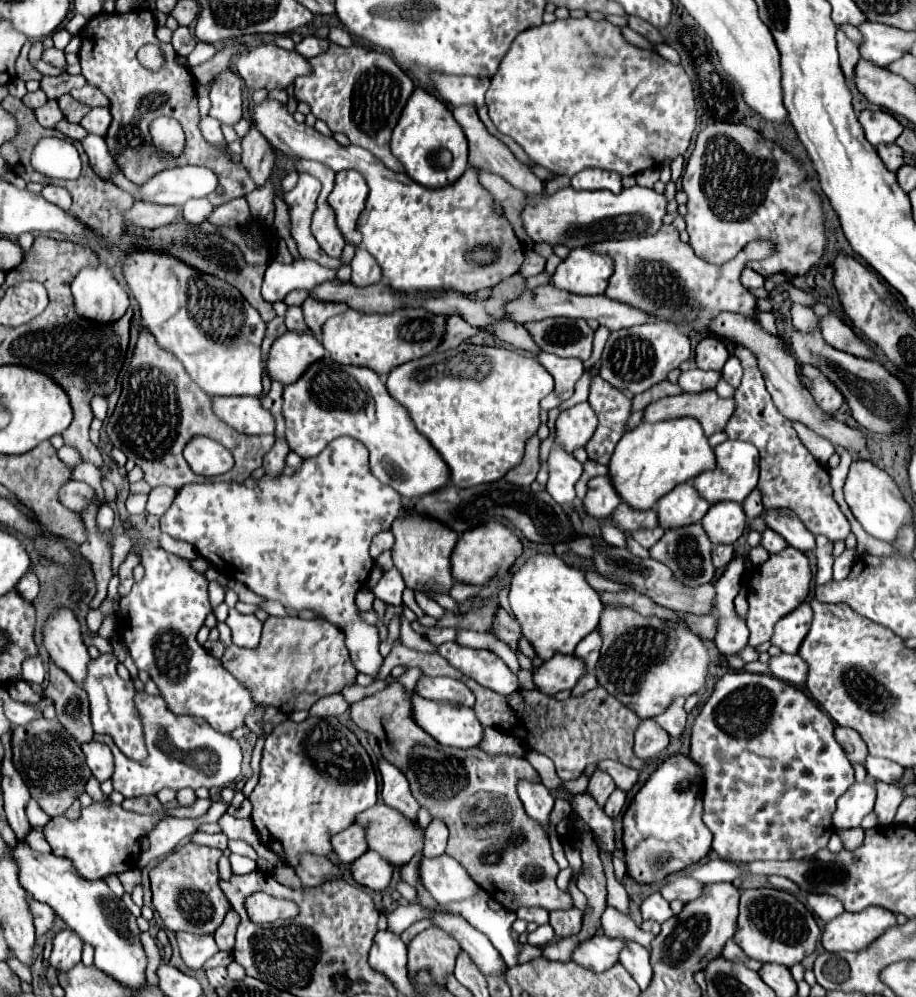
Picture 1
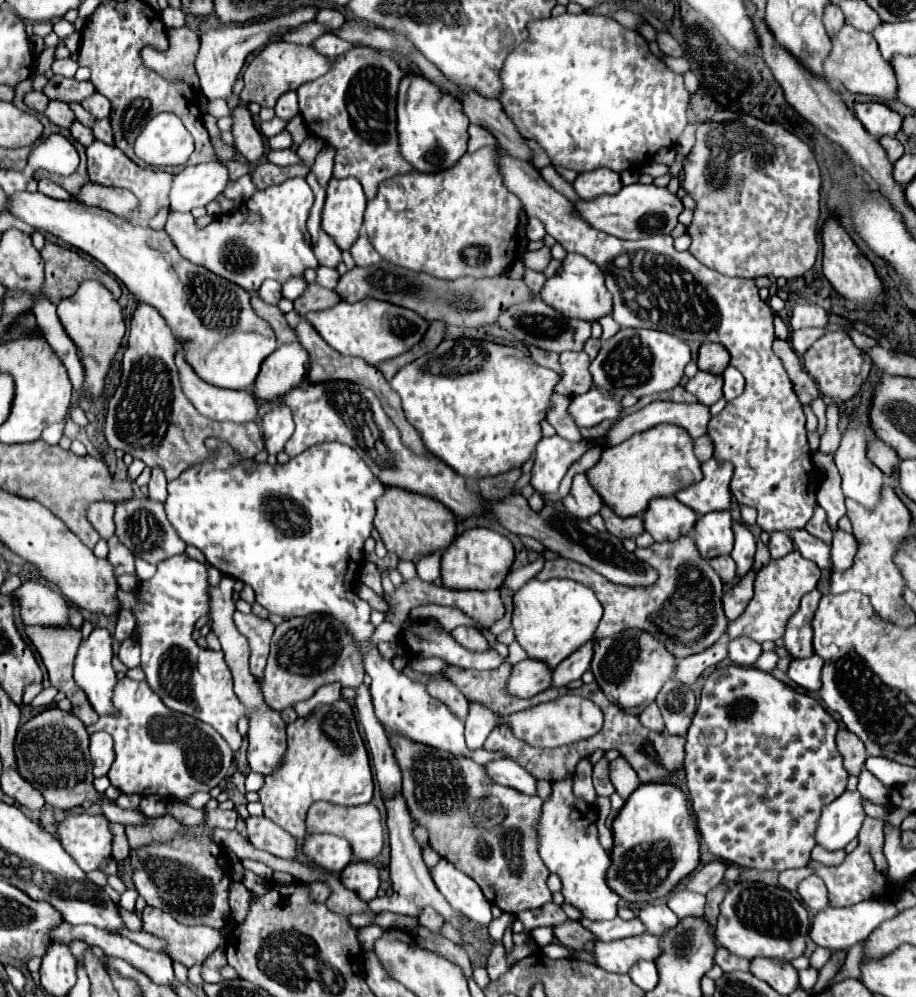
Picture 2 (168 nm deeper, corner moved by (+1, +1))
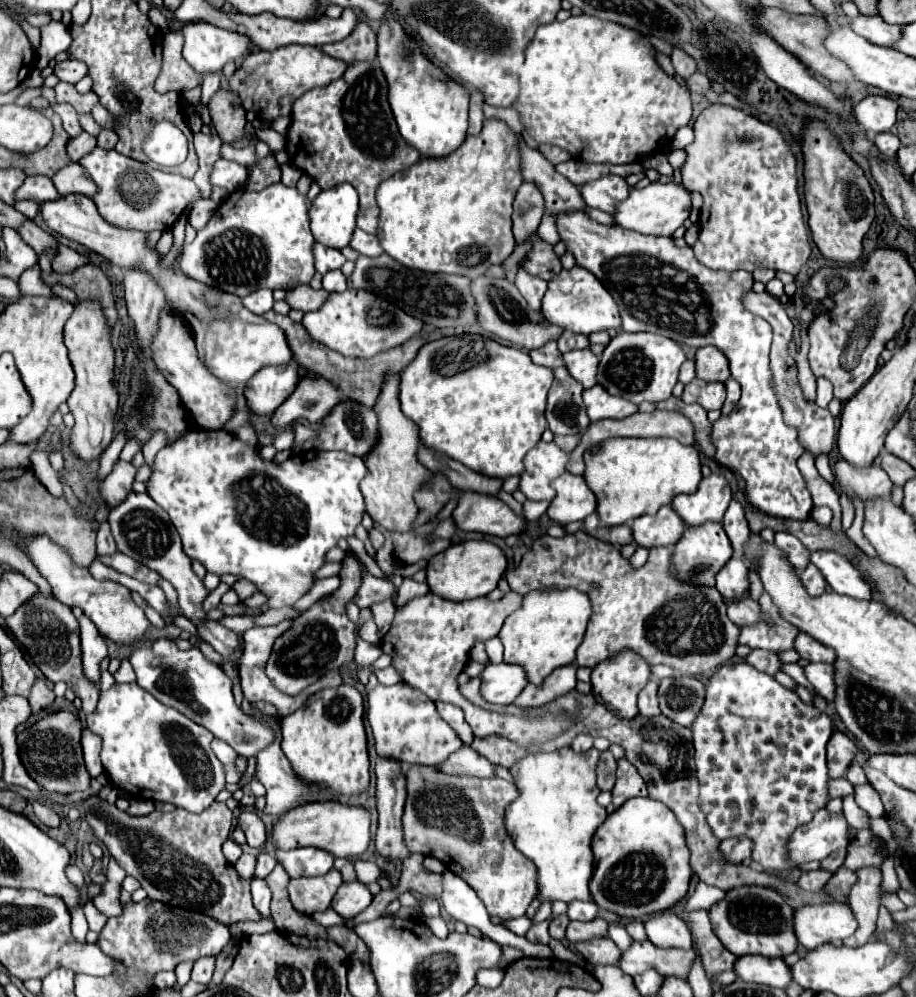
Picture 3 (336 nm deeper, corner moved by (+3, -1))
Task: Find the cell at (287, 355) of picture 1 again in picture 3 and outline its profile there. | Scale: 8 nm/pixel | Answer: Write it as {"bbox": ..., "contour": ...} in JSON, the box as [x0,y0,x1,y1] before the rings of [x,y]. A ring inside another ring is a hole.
{"bbox":[244,360,298,416],"contour":[[[294,360],[282,366],[264,366],[246,384],[244,394],[248,408],[260,416],[274,414],[274,410],[294,392],[298,382],[298,364]]]}

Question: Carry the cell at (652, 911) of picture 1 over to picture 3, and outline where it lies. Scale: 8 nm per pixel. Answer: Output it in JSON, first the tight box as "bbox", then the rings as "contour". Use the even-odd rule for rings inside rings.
{"bbox":[644,912,692,948],"contour":[[[674,912],[652,914],[644,920],[648,940],[654,946],[676,946],[676,948],[692,948],[692,934],[682,918]]]}

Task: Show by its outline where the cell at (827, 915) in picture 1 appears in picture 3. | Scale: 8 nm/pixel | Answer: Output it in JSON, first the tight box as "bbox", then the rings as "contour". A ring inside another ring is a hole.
{"bbox":[798,870,830,892],"contour":[[[814,870],[814,872],[802,872],[802,876],[798,878],[798,886],[806,892],[820,892],[822,886],[826,884],[826,878],[830,878],[828,872],[822,870]]]}

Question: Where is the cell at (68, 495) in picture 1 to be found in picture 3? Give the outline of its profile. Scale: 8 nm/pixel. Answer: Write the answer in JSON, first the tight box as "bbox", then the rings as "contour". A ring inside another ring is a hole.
{"bbox":[98,520,116,554],"contour":[[[102,520],[98,528],[98,554],[114,554],[114,552],[116,552],[116,544],[110,532],[110,524]]]}

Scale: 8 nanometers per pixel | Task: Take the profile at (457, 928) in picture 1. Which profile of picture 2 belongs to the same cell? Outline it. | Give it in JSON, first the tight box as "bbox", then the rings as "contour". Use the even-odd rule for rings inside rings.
{"bbox":[386,794,462,928],"contour":[[[396,794],[392,800],[386,802],[388,808],[388,830],[390,830],[390,846],[392,846],[392,860],[390,860],[390,878],[406,878],[406,882],[396,882],[398,886],[394,888],[394,894],[388,898],[388,908],[390,912],[398,912],[398,914],[406,914],[406,916],[418,916],[420,910],[424,906],[432,906],[436,908],[446,922],[452,922],[454,928],[460,928],[460,920],[462,916],[450,908],[450,904],[444,900],[444,896],[440,896],[438,888],[434,886],[432,878],[430,878],[430,870],[426,868],[424,860],[422,860],[422,850],[416,844],[414,836],[412,836],[412,828],[416,826],[414,820],[410,818],[410,812],[406,808],[406,802],[402,798],[402,794]]]}

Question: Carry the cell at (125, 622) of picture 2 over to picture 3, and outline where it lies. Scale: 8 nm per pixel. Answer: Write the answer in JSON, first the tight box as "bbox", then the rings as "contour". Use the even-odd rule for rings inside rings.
{"bbox":[114,658,136,682],"contour":[[[128,658],[122,660],[122,666],[120,666],[120,670],[114,674],[114,678],[116,678],[116,682],[136,682],[136,674],[134,674],[132,664],[128,662]]]}

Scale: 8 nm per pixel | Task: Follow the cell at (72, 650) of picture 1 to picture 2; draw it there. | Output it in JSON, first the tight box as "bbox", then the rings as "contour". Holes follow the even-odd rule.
{"bbox":[14,582,68,626],"contour":[[[24,582],[14,590],[24,624],[68,626],[68,604],[60,592],[40,582]]]}

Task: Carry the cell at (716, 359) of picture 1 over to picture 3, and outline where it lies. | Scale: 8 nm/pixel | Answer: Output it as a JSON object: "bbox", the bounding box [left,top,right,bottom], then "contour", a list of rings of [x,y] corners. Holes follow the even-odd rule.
{"bbox":[696,346,730,382],"contour":[[[704,346],[696,352],[696,376],[708,382],[724,382],[730,376],[726,356],[714,348]]]}

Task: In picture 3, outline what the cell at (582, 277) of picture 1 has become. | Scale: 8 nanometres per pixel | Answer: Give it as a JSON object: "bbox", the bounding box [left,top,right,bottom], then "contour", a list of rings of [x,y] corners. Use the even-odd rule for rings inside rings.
{"bbox":[542,266,620,336],"contour":[[[582,266],[562,270],[558,276],[554,276],[548,282],[548,290],[542,298],[542,314],[550,324],[556,324],[564,330],[586,334],[586,336],[598,330],[620,328],[620,314],[614,298],[602,286],[602,282],[598,282],[598,278],[588,270],[584,270]]]}

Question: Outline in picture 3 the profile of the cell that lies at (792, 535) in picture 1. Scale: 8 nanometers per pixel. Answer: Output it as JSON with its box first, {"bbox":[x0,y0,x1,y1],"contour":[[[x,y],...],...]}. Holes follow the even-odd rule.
{"bbox":[810,550,872,600],"contour":[[[816,550],[810,552],[810,562],[822,572],[824,580],[838,594],[848,594],[852,598],[872,600],[870,586],[860,578],[858,570],[838,552],[832,550]]]}

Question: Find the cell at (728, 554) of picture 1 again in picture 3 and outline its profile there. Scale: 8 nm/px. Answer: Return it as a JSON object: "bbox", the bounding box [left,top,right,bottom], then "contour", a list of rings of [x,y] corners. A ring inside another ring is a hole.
{"bbox":[716,556,748,600],"contour":[[[732,556],[724,568],[716,574],[716,588],[720,590],[720,594],[726,600],[734,600],[740,598],[748,592],[748,568],[746,562],[738,556]]]}

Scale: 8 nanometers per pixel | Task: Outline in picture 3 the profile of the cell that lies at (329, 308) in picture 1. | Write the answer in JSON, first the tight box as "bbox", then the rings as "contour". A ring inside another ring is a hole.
{"bbox":[286,284,328,312],"contour":[[[308,284],[296,286],[292,290],[288,290],[286,294],[286,302],[290,304],[290,308],[294,310],[302,310],[302,312],[312,312],[318,310],[328,298],[326,290],[314,290]]]}

